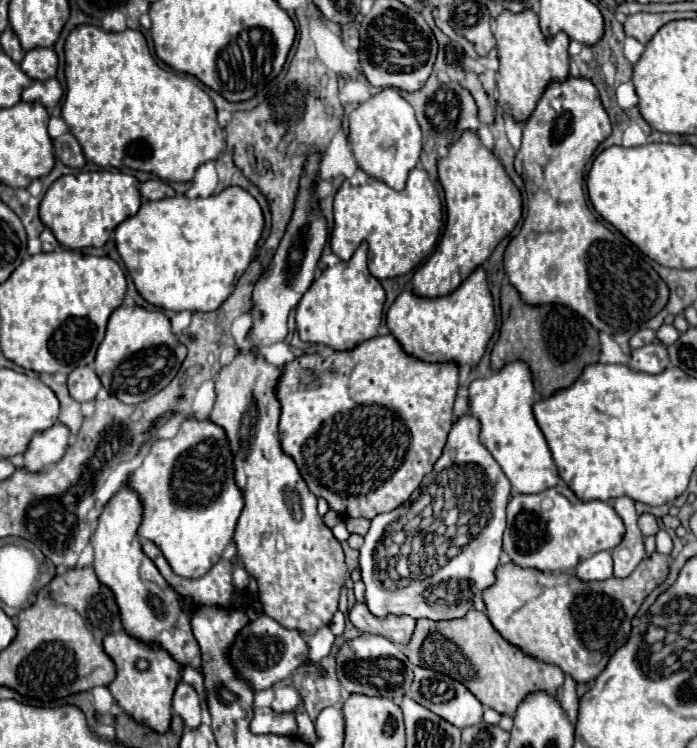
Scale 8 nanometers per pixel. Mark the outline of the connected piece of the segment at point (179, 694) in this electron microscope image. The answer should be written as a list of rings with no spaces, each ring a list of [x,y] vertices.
[[[180,681],[176,685],[174,691],[174,713],[180,715],[186,723],[186,727],[196,729],[202,721],[200,721],[200,695],[196,693],[196,689],[184,681]]]

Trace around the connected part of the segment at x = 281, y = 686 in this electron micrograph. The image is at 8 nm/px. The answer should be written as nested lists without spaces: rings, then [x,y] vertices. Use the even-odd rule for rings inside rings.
[[[278,683],[274,685],[274,701],[272,701],[272,709],[276,709],[278,713],[282,711],[292,711],[294,707],[298,707],[302,703],[302,695],[300,691],[292,685],[292,683]]]

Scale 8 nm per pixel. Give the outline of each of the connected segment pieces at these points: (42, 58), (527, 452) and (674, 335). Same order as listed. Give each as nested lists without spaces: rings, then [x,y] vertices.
[[[30,49],[26,51],[20,67],[24,69],[24,73],[28,73],[30,79],[46,81],[46,79],[56,77],[58,57],[54,49]]]
[[[512,361],[490,377],[476,379],[470,385],[470,413],[476,413],[482,425],[480,441],[494,455],[516,493],[540,493],[558,483],[556,465],[552,467],[550,449],[532,413],[534,403],[532,373],[526,361]]]
[[[666,323],[656,331],[658,341],[660,341],[662,345],[666,345],[666,347],[672,345],[672,343],[678,339],[678,335],[680,335],[680,333],[674,329],[674,325],[666,325]]]

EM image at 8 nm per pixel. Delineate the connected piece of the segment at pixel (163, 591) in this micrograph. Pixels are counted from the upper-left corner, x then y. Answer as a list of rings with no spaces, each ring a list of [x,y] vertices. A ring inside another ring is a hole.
[[[124,483],[124,487],[104,505],[100,517],[98,517],[98,525],[94,529],[92,535],[92,547],[94,547],[94,571],[96,577],[100,577],[100,581],[104,581],[104,585],[108,585],[118,599],[118,607],[120,607],[120,617],[122,617],[122,625],[128,633],[132,633],[136,639],[140,641],[148,641],[156,647],[166,649],[168,653],[172,653],[172,657],[176,661],[180,661],[182,665],[192,665],[196,669],[200,669],[200,647],[192,635],[190,629],[190,611],[182,601],[182,597],[166,583],[166,579],[160,575],[160,571],[156,569],[156,565],[148,559],[148,555],[142,551],[142,545],[138,541],[138,527],[142,521],[142,501],[140,495],[130,489],[128,483]]]

